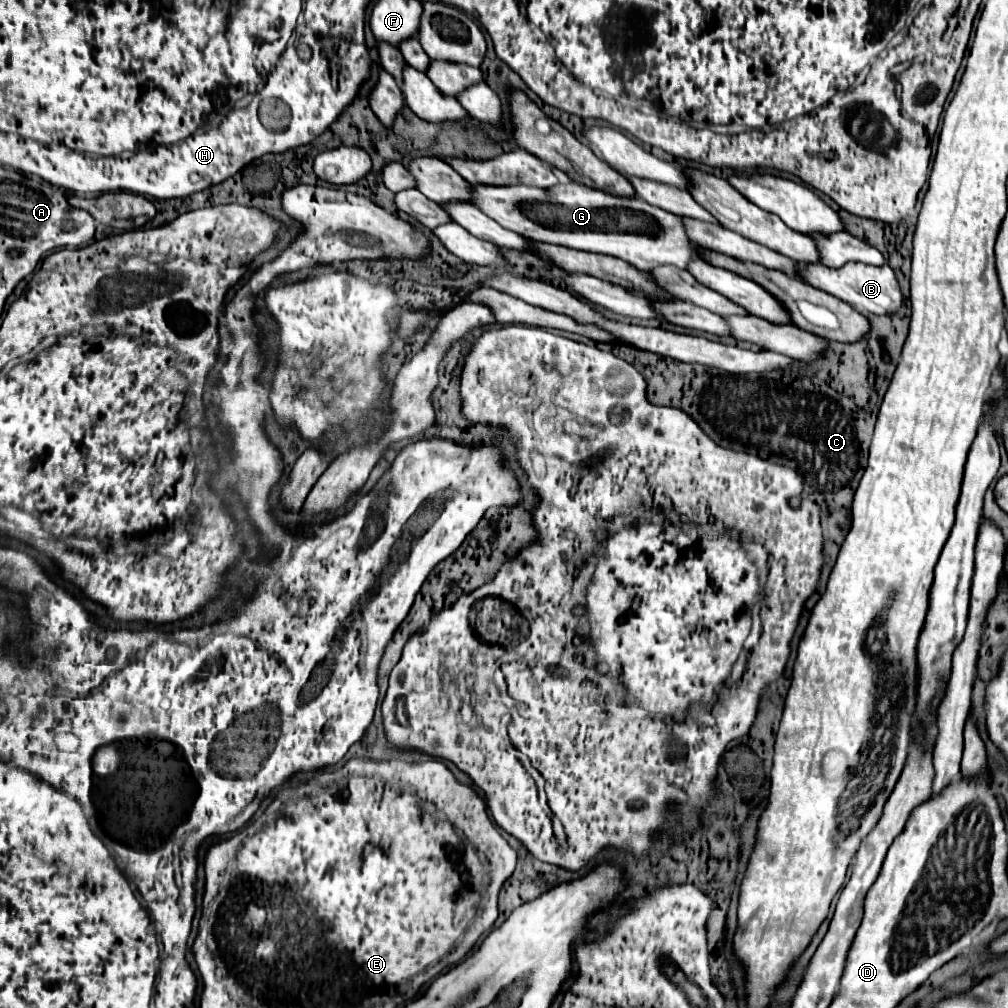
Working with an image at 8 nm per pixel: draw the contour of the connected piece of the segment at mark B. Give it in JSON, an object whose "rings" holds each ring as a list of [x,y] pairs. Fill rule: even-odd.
{"rings":[[[797,262],[797,266],[799,266],[797,276],[801,280],[805,280],[807,284],[811,284],[823,292],[829,292],[831,296],[835,296],[843,302],[849,302],[849,306],[855,306],[855,310],[863,312],[865,316],[867,314],[869,316],[893,314],[903,304],[903,294],[899,290],[897,278],[887,264],[871,266],[871,264],[861,264],[861,262],[847,262],[841,268],[829,268],[829,266],[821,266],[821,264]]]}

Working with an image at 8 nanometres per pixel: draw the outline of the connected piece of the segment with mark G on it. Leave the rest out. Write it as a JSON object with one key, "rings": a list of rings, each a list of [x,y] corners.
{"rings":[[[577,182],[557,184],[547,190],[531,188],[531,186],[473,186],[473,204],[481,208],[485,214],[489,214],[489,218],[505,226],[507,230],[523,234],[529,240],[615,256],[633,264],[637,270],[651,270],[653,266],[661,266],[661,264],[675,264],[685,270],[691,256],[699,256],[693,242],[685,234],[685,228],[679,216],[669,214],[661,208],[655,208],[647,204],[643,198],[637,198],[637,196],[619,198],[619,196],[605,194],[601,190],[581,186]]]}

